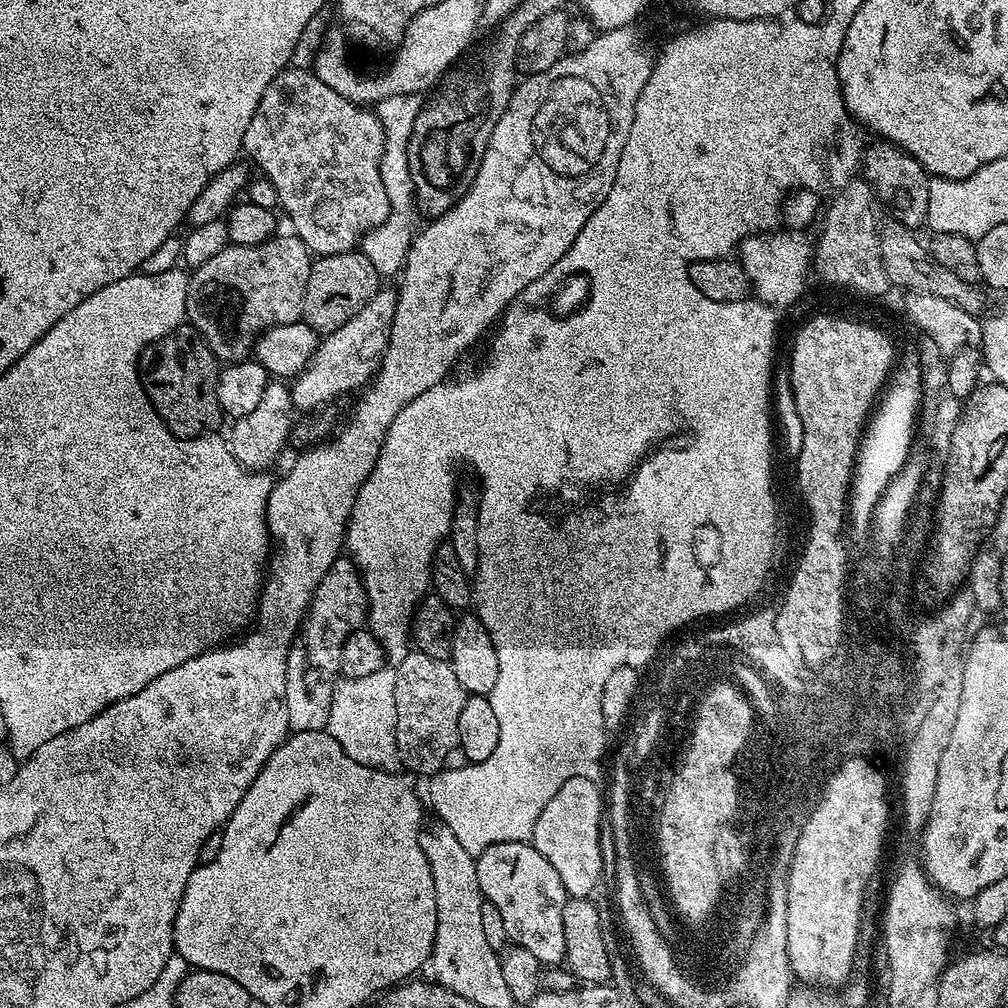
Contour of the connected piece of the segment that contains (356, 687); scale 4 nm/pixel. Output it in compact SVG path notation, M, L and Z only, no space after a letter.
M385 666L366 677L341 679L341 684L330 692L331 710L328 711L326 731L350 758L384 771L397 771L400 766L397 754L397 710L394 703L395 677L395 671Z

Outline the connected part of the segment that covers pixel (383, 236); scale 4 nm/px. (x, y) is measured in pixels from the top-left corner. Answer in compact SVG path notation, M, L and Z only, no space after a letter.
M391 96L379 101L374 108L384 127L384 153L380 159L380 169L386 194L392 203L392 213L388 215L385 224L379 224L372 231L363 233L362 250L366 258L374 262L374 270L378 270L382 278L392 276L396 271L397 275L405 267L408 252L412 249L414 239L412 227L416 224L414 216L417 209L414 207L412 179L408 169L408 135L411 134L412 123L416 121L416 114L422 107L421 101L418 101L416 96Z

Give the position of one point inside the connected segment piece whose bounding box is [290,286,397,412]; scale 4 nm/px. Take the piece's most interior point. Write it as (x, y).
(347, 359)

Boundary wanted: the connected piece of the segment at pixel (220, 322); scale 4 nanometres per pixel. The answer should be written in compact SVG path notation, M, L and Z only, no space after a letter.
M295 234L288 236L273 235L271 240L242 246L229 243L214 258L202 262L202 266L191 269L186 290L186 320L206 342L217 361L225 365L239 364L253 355L256 342L269 328L279 324L301 323L304 311L302 298L306 298L306 282L314 259L311 252Z

